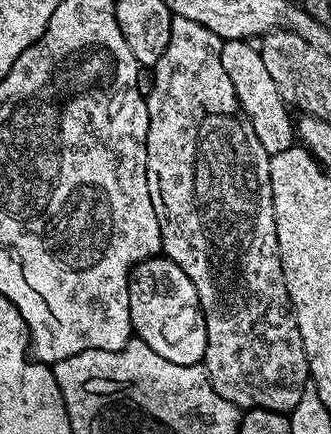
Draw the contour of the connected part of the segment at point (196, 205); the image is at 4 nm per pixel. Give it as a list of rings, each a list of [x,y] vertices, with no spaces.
[[[174,16],[171,23],[171,39],[163,51],[163,55],[152,66],[154,89],[148,95],[149,126],[147,127],[147,191],[151,191],[151,203],[155,207],[155,215],[161,228],[161,248],[164,256],[174,261],[195,283],[195,291],[199,295],[201,313],[205,316],[207,327],[207,347],[205,348],[205,369],[209,373],[209,381],[213,389],[223,399],[227,399],[238,410],[270,409],[276,413],[288,414],[299,403],[310,384],[309,364],[303,351],[303,339],[299,335],[297,321],[293,318],[293,307],[289,303],[287,283],[283,279],[283,267],[279,255],[279,239],[275,227],[275,207],[271,195],[271,175],[269,174],[270,153],[263,151],[263,143],[259,143],[259,135],[255,135],[255,127],[241,110],[239,99],[235,95],[235,87],[231,87],[231,79],[227,79],[227,71],[223,71],[221,47],[223,40],[214,31],[209,31],[192,19]]]

